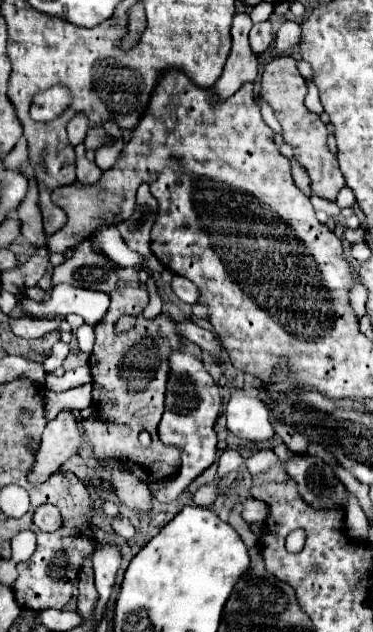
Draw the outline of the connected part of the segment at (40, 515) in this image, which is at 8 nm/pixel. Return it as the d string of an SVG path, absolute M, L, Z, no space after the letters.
M41 505L33 515L33 523L41 531L57 531L63 525L63 517L55 505Z

